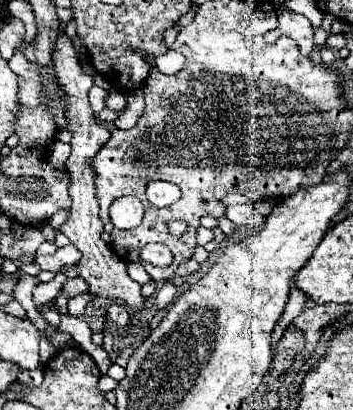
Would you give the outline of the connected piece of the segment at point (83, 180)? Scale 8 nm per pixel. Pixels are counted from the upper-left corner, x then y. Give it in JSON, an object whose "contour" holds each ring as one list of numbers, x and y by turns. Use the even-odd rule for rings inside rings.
{"contour":[[64,33,56,39,54,67,56,67,58,79,68,95,68,111,66,111,68,127,66,129,72,133,72,141,70,141,72,153,66,163,66,169,70,173,72,205,68,220,56,230,64,233,76,245,76,249,82,253,82,259,78,261,78,277,82,277,88,283,88,287,94,295,122,301,128,307,132,307,132,311,142,311,144,297,140,295,140,283,130,279,130,275,126,271,126,263,100,239,104,225,100,221,100,207,96,201,96,185,94,185,96,175,94,175,94,169,90,167,90,161,102,149,102,145,110,139,110,131,94,119,94,111,90,109,90,103,88,103,88,89,94,85,94,79,82,71,78,55,76,55,70,39]]}

